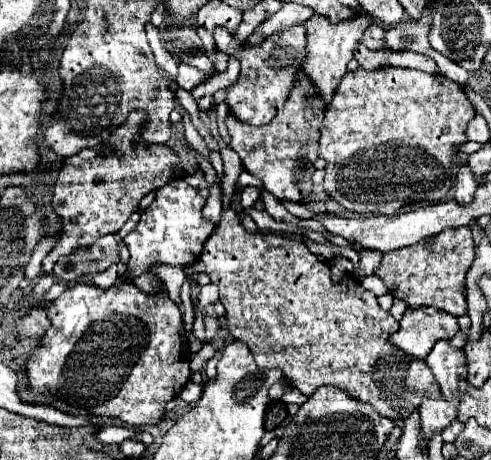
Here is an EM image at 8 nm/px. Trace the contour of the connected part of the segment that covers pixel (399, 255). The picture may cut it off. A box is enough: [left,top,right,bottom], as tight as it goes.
[373,226,475,316]

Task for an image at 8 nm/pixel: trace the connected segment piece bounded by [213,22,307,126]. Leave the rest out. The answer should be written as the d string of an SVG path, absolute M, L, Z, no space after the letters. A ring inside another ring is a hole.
M301 22L301 24L295 24L287 30L279 30L271 36L267 36L261 44L257 44L257 46L263 46L265 42L271 42L271 54L267 58L267 56L251 56L253 48L243 48L245 40L233 38L223 28L215 30L213 36L215 36L217 48L229 56L235 56L241 62L239 80L229 88L229 94L225 98L225 104L227 104L229 114L233 118L237 118L243 124L251 124L251 126L263 126L273 120L277 110L281 110L285 100L289 98L289 94L297 82L297 74L299 74L303 60L307 56L305 32L307 32L305 24Z

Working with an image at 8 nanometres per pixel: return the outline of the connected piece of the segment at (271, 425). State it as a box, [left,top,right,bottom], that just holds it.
[265,400,287,430]

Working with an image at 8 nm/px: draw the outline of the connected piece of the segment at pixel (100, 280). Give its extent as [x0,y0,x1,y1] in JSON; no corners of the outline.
[91,266,117,288]

